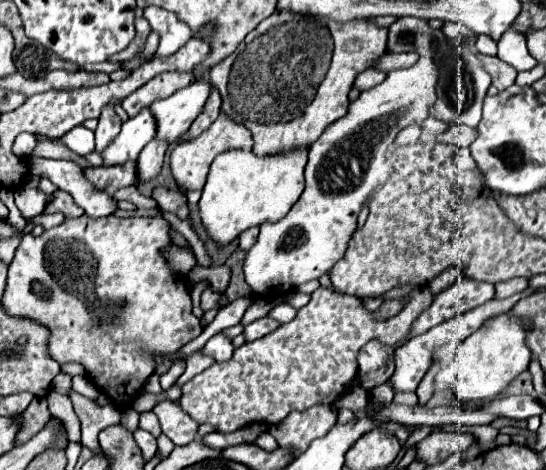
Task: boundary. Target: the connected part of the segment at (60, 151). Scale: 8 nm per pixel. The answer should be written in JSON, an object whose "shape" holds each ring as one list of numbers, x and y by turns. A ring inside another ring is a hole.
{"shape":[[38,140,32,155,48,159,71,160,79,164,82,168,90,166,82,156,73,153,63,144,53,140]]}

